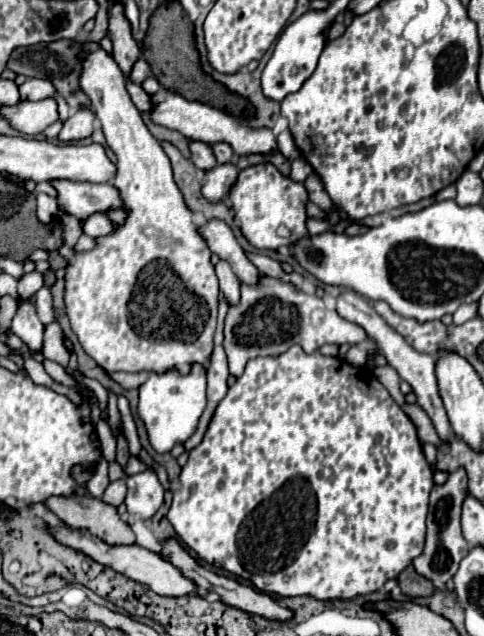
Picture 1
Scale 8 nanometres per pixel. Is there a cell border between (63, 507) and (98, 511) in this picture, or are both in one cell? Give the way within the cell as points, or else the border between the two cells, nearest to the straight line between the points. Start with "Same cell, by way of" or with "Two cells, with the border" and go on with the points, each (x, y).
Same cell, by way of (80, 512)

